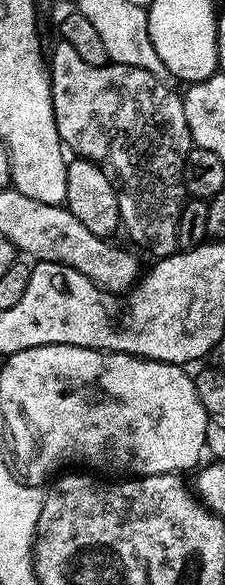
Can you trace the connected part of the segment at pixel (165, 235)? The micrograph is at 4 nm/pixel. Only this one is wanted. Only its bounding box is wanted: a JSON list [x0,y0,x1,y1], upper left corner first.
[50,41,194,257]

